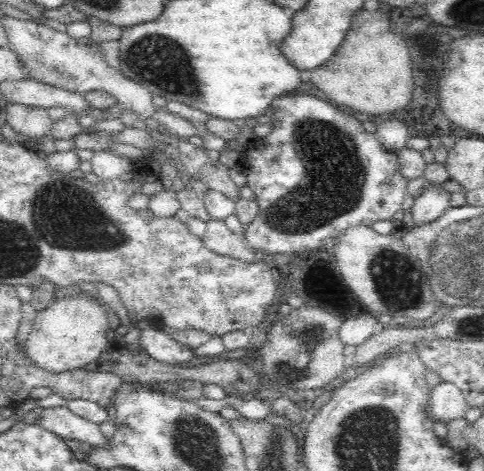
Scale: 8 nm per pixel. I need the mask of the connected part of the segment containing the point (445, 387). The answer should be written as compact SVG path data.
M442 380L431 389L431 413L438 422L464 418L468 410L462 391L450 381Z

